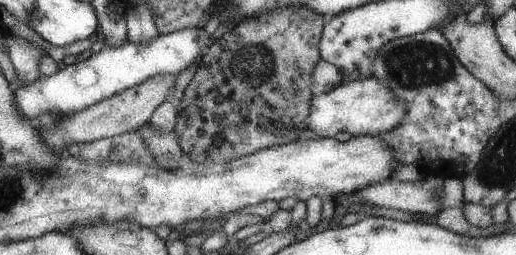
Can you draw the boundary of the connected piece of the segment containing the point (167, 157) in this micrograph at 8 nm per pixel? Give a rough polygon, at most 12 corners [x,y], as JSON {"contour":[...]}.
{"contour":[[138,130],[158,168],[176,170],[185,157],[174,132]]}

